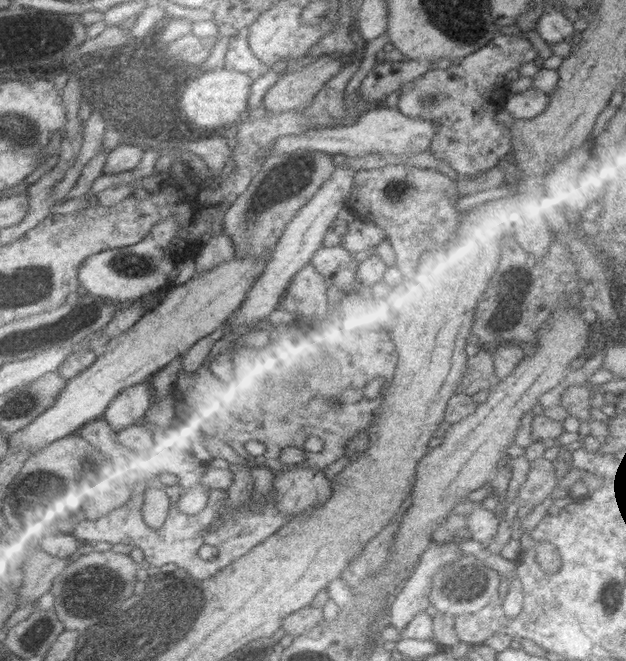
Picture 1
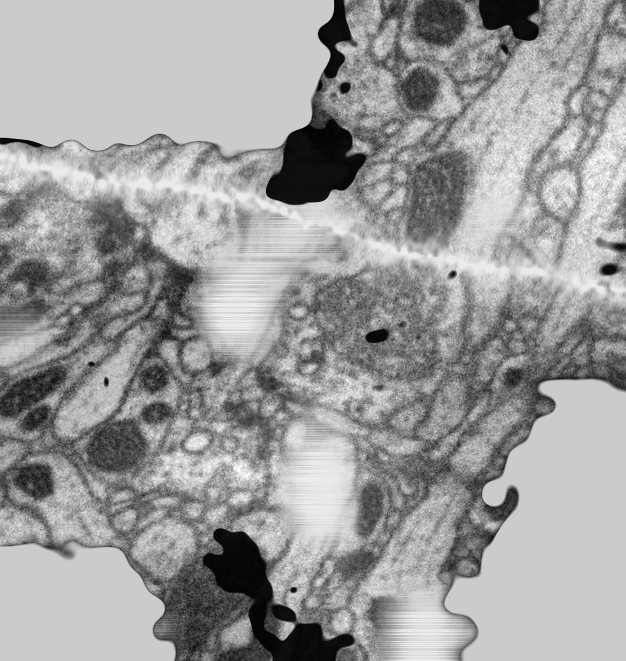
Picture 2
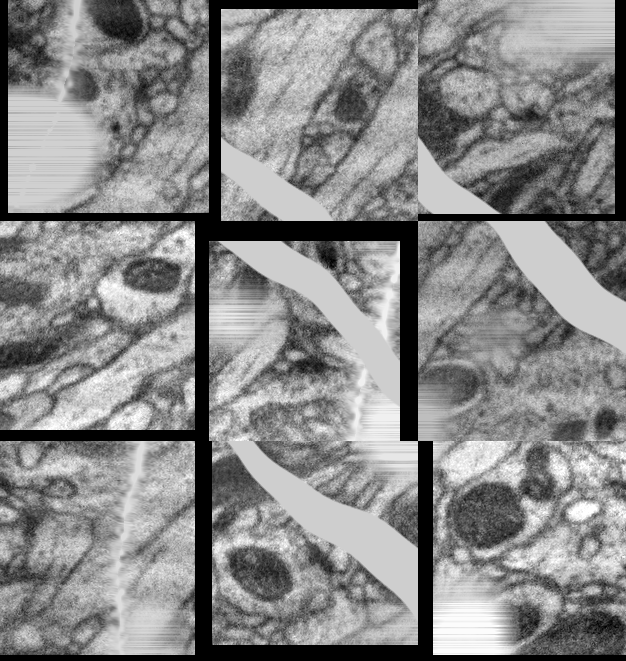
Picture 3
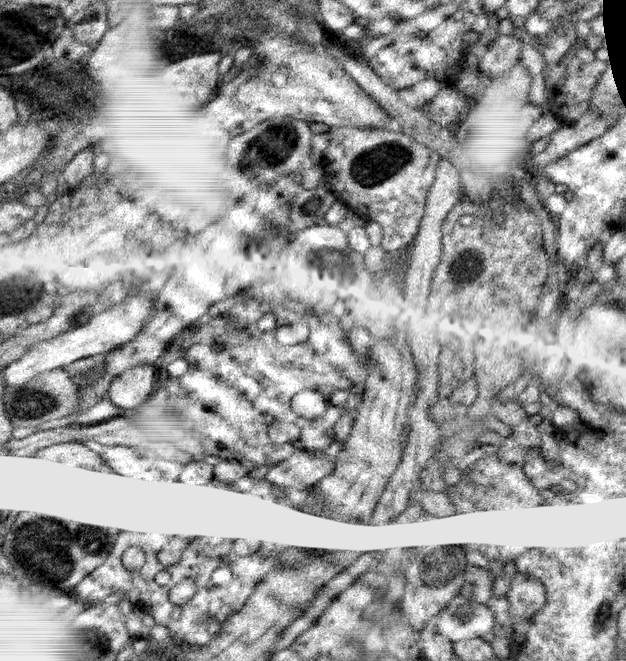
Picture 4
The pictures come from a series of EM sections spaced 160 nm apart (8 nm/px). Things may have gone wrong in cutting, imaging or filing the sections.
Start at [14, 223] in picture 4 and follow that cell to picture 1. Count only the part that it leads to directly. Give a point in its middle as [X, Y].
[7, 214]

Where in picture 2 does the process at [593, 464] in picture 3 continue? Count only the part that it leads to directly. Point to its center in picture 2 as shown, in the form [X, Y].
[176, 471]

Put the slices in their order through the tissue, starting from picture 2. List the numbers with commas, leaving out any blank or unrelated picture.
2, 3, 1, 4

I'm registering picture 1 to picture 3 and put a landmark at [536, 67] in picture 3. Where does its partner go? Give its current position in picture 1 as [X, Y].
[287, 67]

